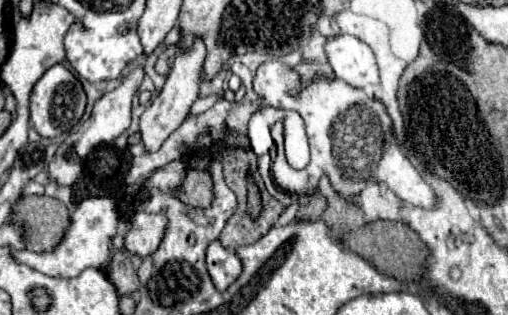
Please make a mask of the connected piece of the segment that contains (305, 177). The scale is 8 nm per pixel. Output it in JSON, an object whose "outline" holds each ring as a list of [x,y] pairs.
{"outline":[[[279,60],[263,64],[257,70],[253,84],[263,106],[269,104],[279,110],[295,110],[305,122],[311,146],[311,162],[305,170],[295,170],[285,160],[283,138],[279,138],[279,130],[283,130],[283,126],[277,122],[271,128],[273,140],[277,144],[277,162],[273,162],[271,170],[275,182],[283,190],[295,194],[313,194],[321,174],[327,174],[335,190],[339,190],[343,196],[351,196],[363,190],[367,186],[367,180],[381,180],[387,182],[387,186],[411,206],[433,206],[437,202],[431,186],[425,184],[425,180],[417,174],[409,160],[399,152],[391,130],[391,120],[383,104],[367,98],[363,90],[347,86],[337,78],[333,78],[331,82],[315,78],[313,84],[293,96],[293,92],[299,88],[299,76]]]}

